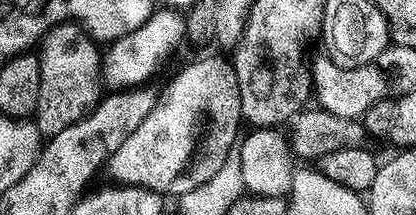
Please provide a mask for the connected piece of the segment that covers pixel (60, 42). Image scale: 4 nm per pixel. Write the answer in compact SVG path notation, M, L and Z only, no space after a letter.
M62 21L41 38L39 56L39 103L35 124L42 138L48 139L79 123L79 119L87 116L97 104L103 93L103 53L98 42L80 25L72 21Z

